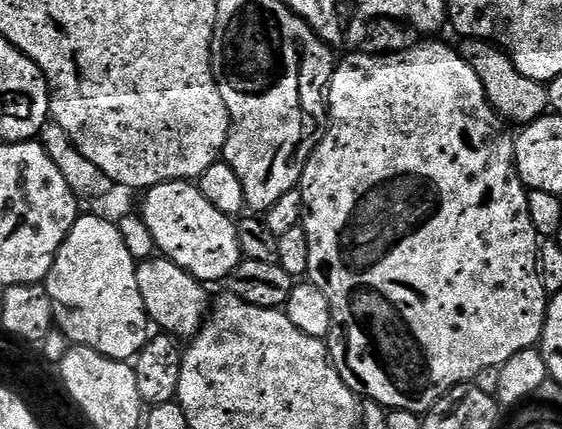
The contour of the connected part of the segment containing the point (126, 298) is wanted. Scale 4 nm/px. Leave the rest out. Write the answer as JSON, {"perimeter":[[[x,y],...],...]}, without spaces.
{"perimeter":[[[77,216],[74,227],[56,253],[52,270],[46,278],[55,328],[60,329],[73,346],[84,345],[115,361],[131,362],[142,351],[150,336],[148,312],[144,306],[142,291],[138,291],[137,264],[130,251],[126,251],[126,243],[122,243],[120,227],[115,220]]]}

